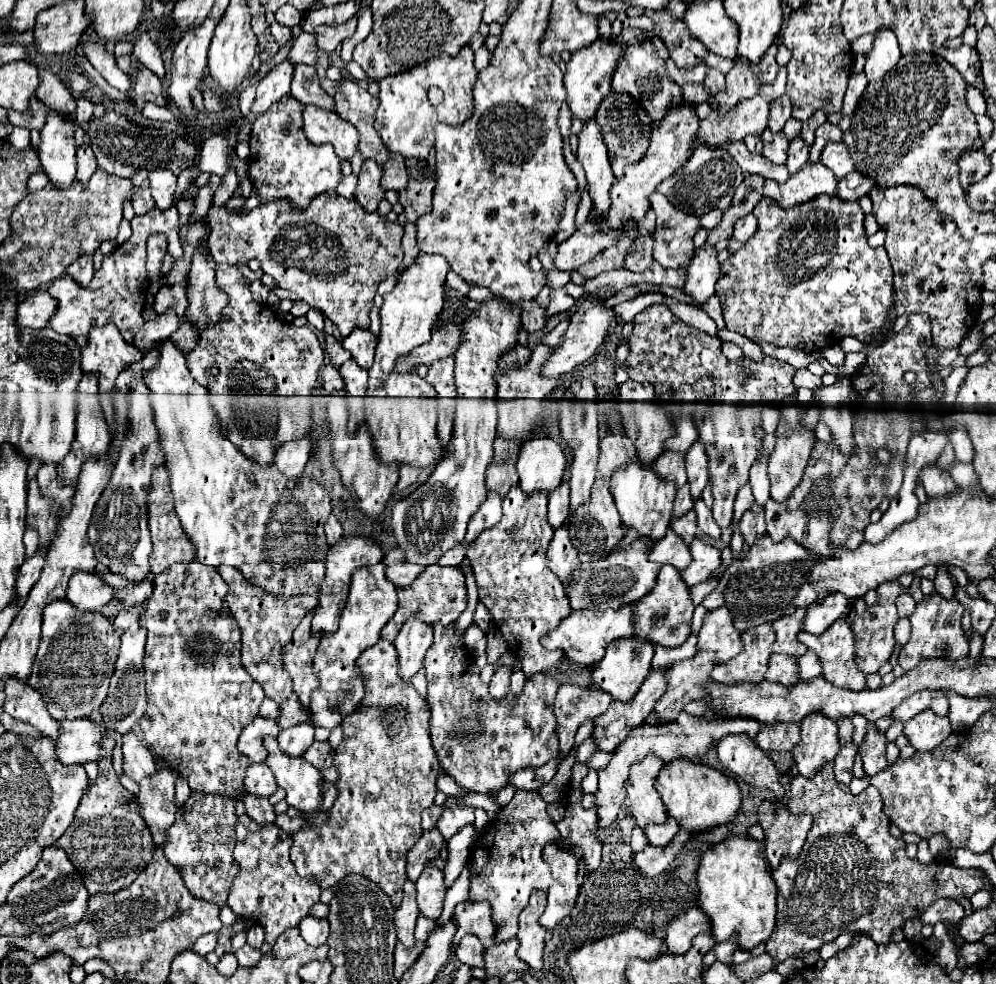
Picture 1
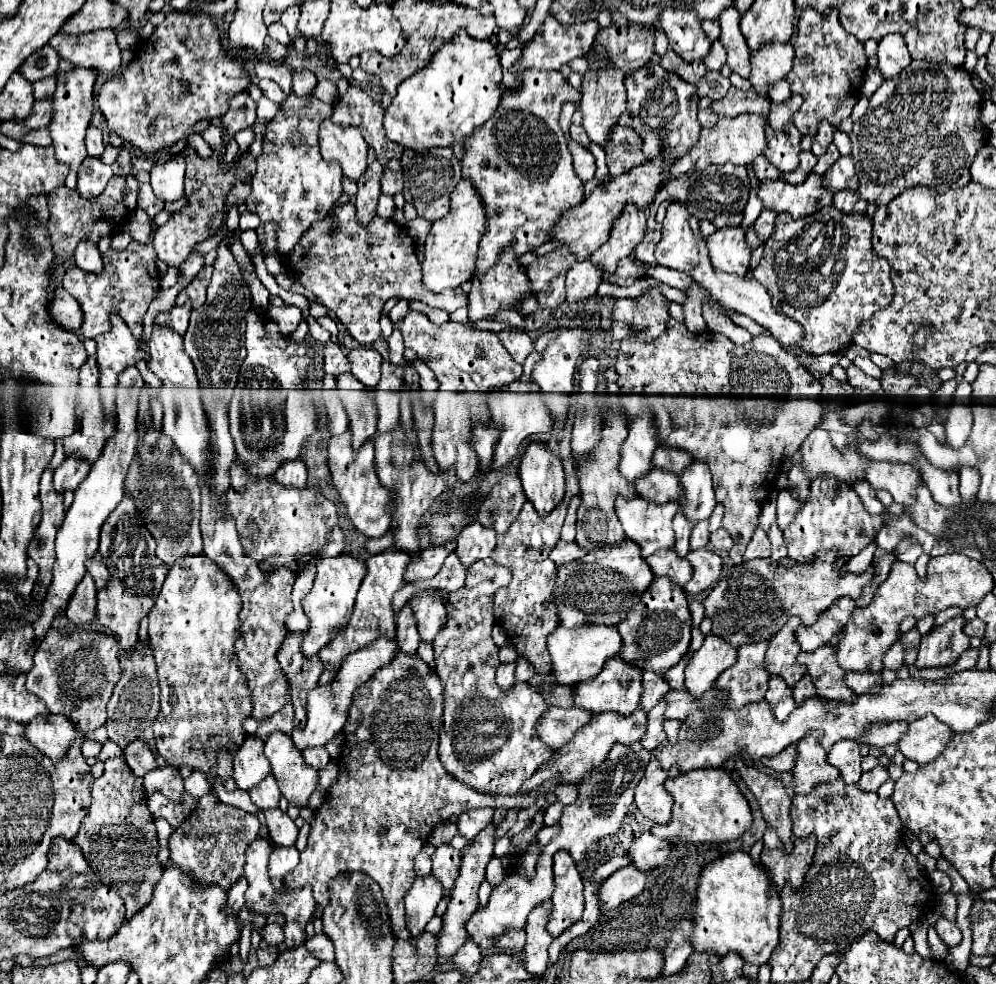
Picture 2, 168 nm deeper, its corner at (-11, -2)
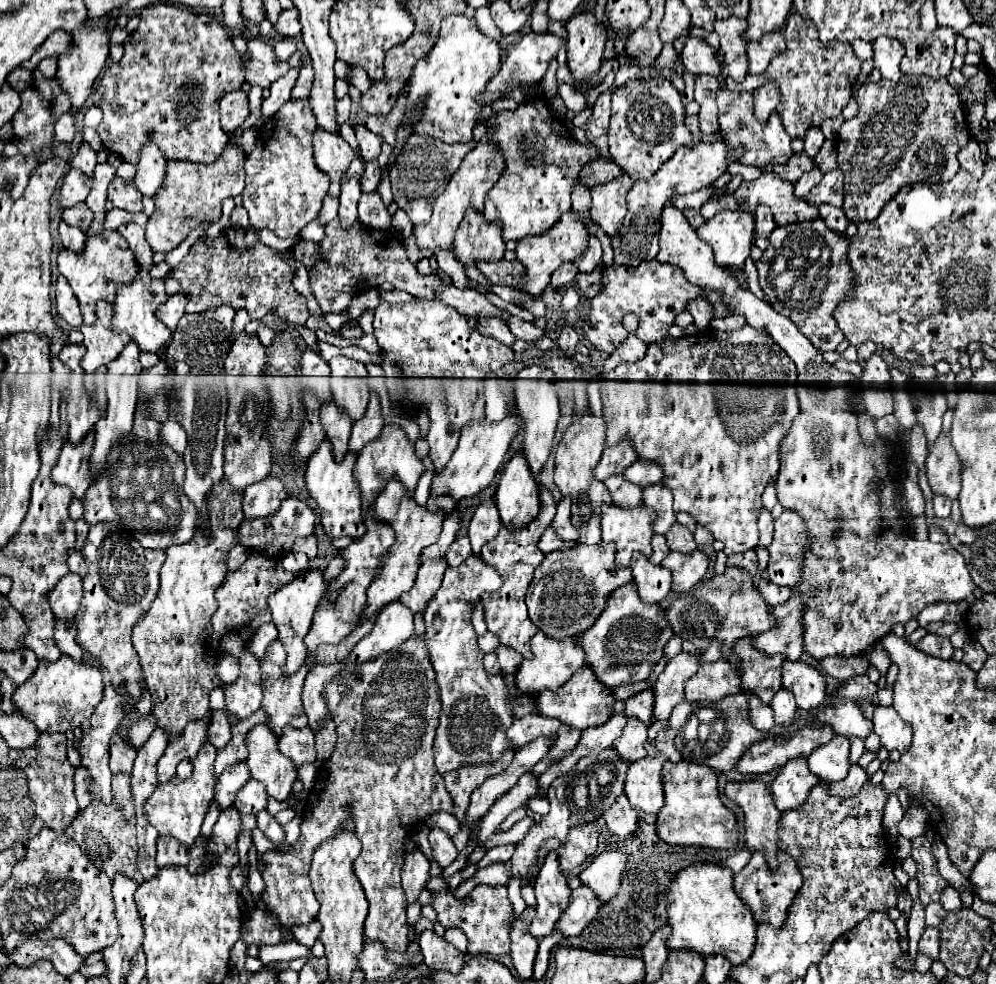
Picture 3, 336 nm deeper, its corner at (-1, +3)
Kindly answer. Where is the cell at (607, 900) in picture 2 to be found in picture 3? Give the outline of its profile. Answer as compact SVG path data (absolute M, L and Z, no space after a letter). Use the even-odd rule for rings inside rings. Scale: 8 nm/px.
M581 885L573 891L569 907L565 909L561 919L557 921L557 929L565 937L579 935L589 925L589 921L597 915L599 909L601 909L599 897L595 897L595 893L591 893L585 885Z

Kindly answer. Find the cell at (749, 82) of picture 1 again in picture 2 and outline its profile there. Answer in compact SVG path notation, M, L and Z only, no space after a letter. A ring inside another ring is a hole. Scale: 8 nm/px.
M763 44L751 56L751 84L759 94L767 92L769 82L781 80L791 70L795 56L793 44Z

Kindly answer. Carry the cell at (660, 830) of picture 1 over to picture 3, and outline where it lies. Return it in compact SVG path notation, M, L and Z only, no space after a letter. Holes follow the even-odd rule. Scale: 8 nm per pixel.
M605 849L601 855L593 859L589 867L585 867L579 877L583 885L589 885L601 903L607 903L621 887L625 865L629 863L629 855L619 849Z

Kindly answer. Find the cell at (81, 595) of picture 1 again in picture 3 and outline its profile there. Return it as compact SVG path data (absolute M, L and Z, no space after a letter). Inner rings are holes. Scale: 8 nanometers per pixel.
M67 573L63 581L59 581L49 595L51 609L59 621L71 621L79 609L81 601L81 577L75 573Z

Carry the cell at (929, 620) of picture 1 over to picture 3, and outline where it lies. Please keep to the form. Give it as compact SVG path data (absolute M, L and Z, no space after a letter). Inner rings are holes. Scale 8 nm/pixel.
M927 633L923 639L917 641L915 645L919 651L927 653L927 655L935 655L935 657L943 657L943 659L949 659L953 655L953 645L949 639L945 637L939 637L935 633Z

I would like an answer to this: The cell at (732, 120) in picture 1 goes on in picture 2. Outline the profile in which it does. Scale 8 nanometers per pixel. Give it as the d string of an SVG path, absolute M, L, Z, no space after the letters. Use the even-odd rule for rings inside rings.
M741 114L737 118L719 118L715 128L703 128L701 130L701 138L697 142L697 146L693 146L693 150L689 150L685 154L685 158L679 158L677 162L673 162L673 166L669 166L669 170L665 170L665 183L661 188L665 187L667 182L681 178L681 176L691 176L693 172L705 170L709 164L725 164L725 162L733 162L733 164L753 164L755 158L759 154L763 154L767 140L765 140L765 118L757 118L757 114Z

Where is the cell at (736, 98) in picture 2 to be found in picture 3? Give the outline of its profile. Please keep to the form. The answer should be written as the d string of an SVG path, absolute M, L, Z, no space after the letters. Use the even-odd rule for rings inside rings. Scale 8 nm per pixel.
M721 87L717 93L717 107L719 107L719 131L723 133L723 137L727 137L725 141L733 147L737 147L737 145L745 147L745 153L739 159L741 163L765 167L767 163L787 163L789 161L789 157L793 153L789 133L785 131L777 113L771 113L767 123L759 123L755 119L753 94L751 92L735 93L735 91L729 91L727 87Z

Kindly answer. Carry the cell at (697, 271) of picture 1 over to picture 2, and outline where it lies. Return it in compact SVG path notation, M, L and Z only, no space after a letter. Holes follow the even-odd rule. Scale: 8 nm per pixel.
M727 226L711 234L707 238L707 250L715 270L739 272L739 276L749 272L751 248L747 246L745 230L741 226Z

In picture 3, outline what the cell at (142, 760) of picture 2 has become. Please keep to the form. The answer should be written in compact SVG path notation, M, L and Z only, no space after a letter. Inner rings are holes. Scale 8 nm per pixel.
M121 735L111 737L111 771L113 773L131 773L133 771L133 761L137 757L137 751L127 745L127 741Z

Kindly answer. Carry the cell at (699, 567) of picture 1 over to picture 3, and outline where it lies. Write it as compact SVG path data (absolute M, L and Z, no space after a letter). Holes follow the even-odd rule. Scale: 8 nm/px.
M699 549L691 553L669 551L669 555L661 561L661 565L671 569L673 573L673 591L687 593L705 577L709 569L709 557Z

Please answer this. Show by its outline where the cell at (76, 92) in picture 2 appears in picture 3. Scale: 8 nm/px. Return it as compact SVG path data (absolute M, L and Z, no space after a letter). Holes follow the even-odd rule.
M103 17L89 19L87 29L77 29L73 33L73 49L69 53L59 55L59 67L57 67L55 79L59 81L61 91L65 95L69 95L69 99L71 99L71 115L75 115L81 109L81 105L85 103L85 99L91 93L91 87L93 87L97 75L101 73L101 69L105 65L105 59L109 55L107 39L109 39L109 33L103 29Z

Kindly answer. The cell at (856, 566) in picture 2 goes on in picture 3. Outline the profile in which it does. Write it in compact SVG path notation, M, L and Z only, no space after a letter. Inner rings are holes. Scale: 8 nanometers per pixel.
M797 593L783 605L775 605L771 611L777 617L779 627L757 635L753 639L755 647L767 655L785 653L787 659L799 661L803 653L803 601L805 597Z

